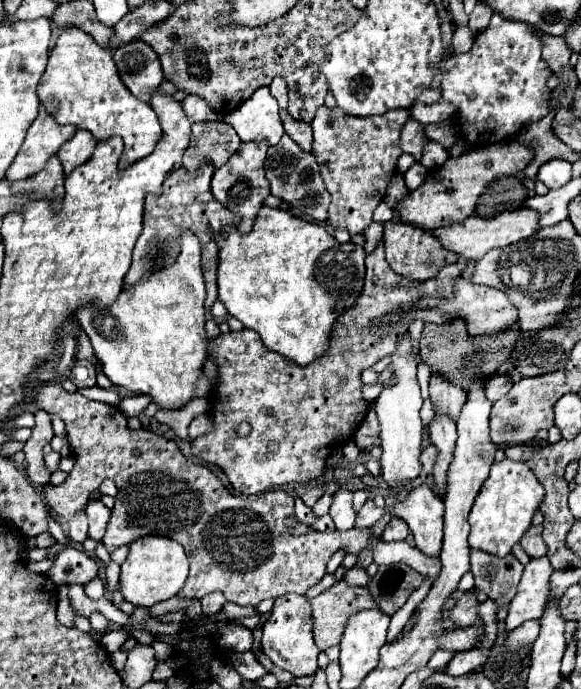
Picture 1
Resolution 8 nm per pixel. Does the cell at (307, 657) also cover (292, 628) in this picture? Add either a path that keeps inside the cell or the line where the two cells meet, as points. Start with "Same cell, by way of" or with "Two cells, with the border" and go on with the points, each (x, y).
Same cell, by way of (304, 641)

